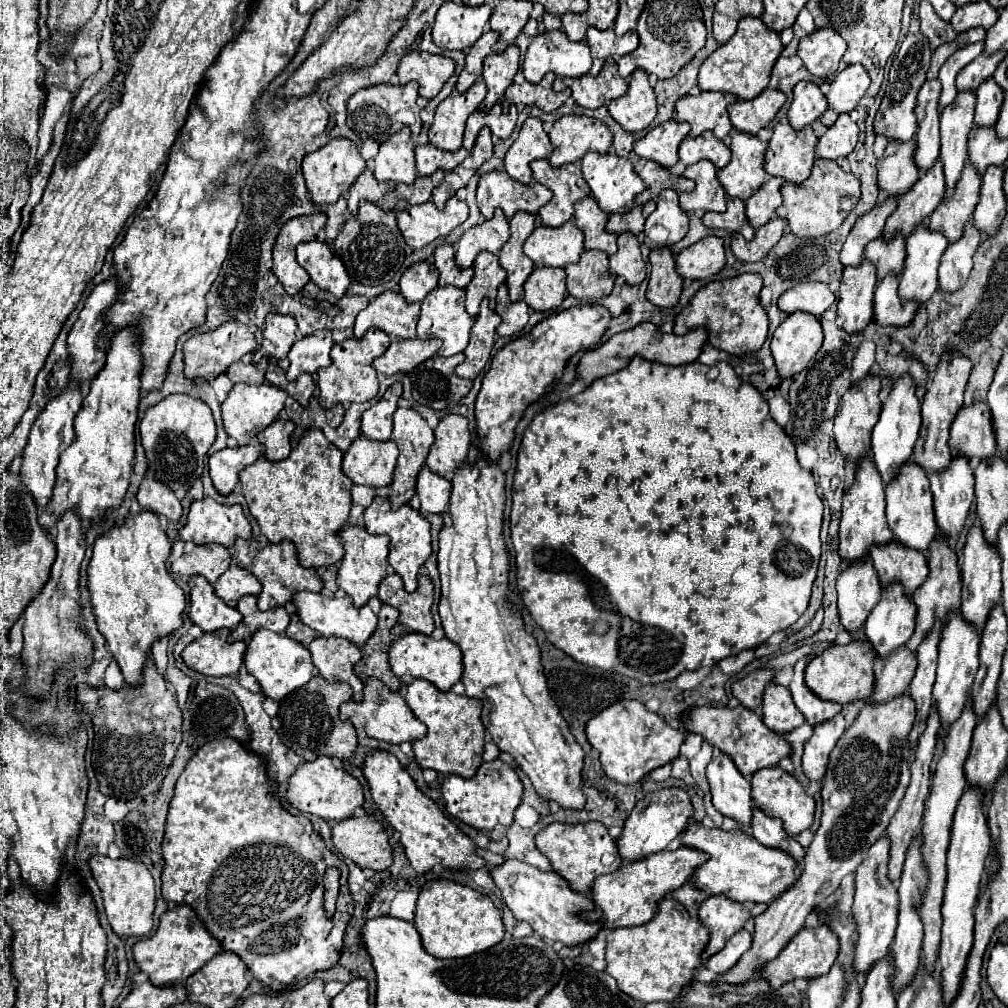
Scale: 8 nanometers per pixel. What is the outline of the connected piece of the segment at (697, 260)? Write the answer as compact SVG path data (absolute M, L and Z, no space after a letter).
M704 237L698 243L682 249L676 257L676 271L684 279L714 277L724 265L724 241L720 237Z

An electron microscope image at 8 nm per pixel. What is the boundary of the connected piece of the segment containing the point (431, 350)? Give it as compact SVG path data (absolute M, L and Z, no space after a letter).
M392 339L390 347L384 355L380 355L372 367L378 373L384 375L396 375L396 373L408 373L414 367L418 367L422 361L434 357L440 349L438 339Z

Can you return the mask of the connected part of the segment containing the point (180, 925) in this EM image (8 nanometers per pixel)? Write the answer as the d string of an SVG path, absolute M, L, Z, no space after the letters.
M176 905L162 913L156 935L146 937L134 945L134 961L140 971L148 973L154 985L170 985L176 981L186 981L220 951L222 945L206 931L196 913L188 905Z

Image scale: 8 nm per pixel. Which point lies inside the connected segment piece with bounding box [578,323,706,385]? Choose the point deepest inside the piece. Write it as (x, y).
(615, 354)

